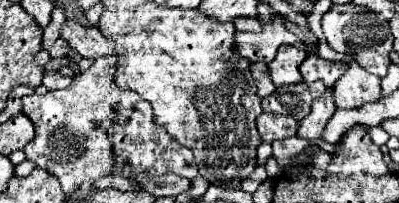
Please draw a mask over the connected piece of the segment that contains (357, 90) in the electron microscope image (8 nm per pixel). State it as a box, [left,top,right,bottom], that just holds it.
[324,42,380,108]

